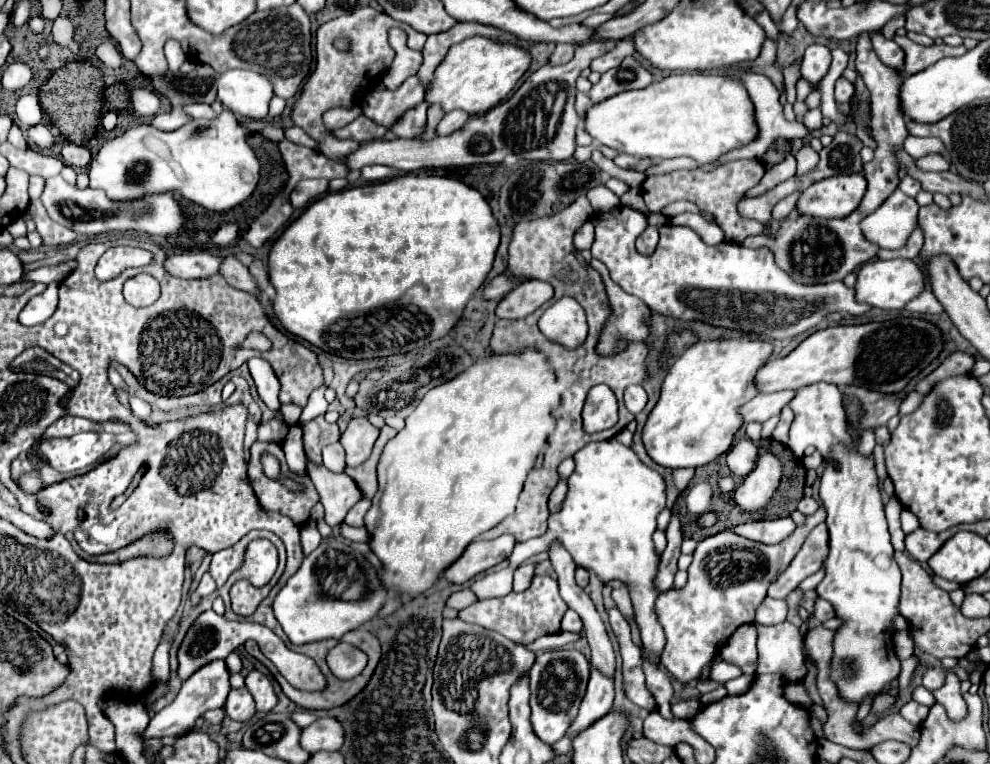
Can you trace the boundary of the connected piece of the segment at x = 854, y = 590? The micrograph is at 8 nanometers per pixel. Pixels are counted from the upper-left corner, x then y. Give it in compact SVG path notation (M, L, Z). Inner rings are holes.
M836 446L826 460L824 474L820 478L820 500L826 508L826 526L830 532L828 540L828 558L824 560L824 578L816 586L816 594L832 602L836 618L842 620L840 628L834 634L834 654L830 660L830 680L836 684L838 694L844 702L862 704L870 694L882 694L888 690L890 682L900 674L900 658L894 650L894 618L900 614L900 568L894 560L894 548L890 544L888 524L884 518L884 502L880 498L878 476L874 470L874 460L864 458L856 448L846 450Z

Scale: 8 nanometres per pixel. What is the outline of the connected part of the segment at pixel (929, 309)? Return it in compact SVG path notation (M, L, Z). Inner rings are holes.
M928 286L918 298L910 300L910 302L906 304L906 310L908 310L908 312L914 312L914 314L942 314L942 312L944 312L944 308L940 306L940 302L938 302L936 296L932 294L930 286Z

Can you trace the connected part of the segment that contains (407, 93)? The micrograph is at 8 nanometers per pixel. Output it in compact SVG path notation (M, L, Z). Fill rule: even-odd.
M418 76L406 78L398 90L374 90L362 100L362 112L374 122L390 128L402 112L424 100L424 84Z

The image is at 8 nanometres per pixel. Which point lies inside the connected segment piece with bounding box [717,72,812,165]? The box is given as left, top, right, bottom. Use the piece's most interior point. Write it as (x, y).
(769, 114)

